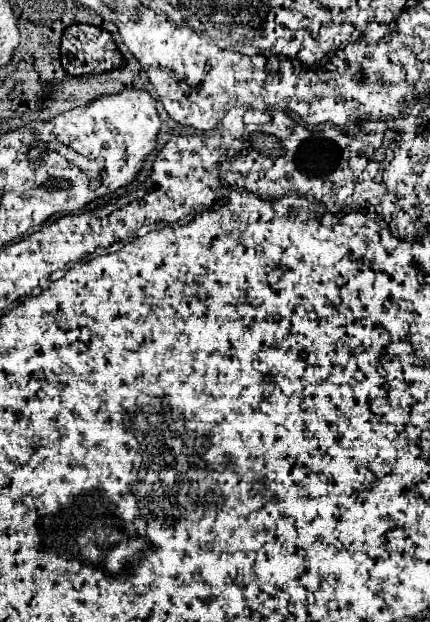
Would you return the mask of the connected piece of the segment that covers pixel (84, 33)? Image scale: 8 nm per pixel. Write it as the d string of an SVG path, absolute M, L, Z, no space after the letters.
M70 25L60 43L60 61L68 75L90 75L120 67L122 53L112 35L94 25Z

